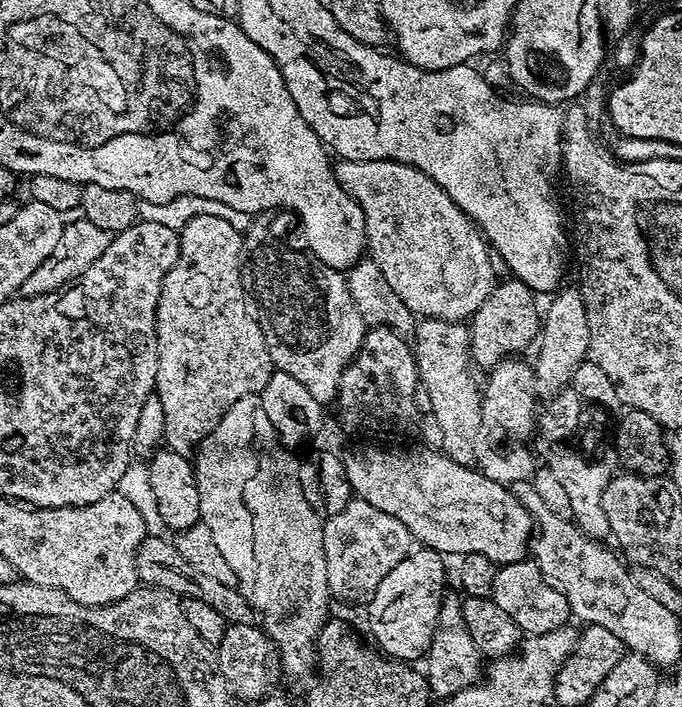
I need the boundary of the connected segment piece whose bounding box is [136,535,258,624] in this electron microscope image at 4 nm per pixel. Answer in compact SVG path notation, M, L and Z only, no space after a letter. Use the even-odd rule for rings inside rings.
M149 535L144 540L136 555L136 575L139 583L149 588L170 590L175 596L184 600L210 602L210 606L214 606L214 610L218 610L218 614L222 614L222 618L226 618L229 624L257 623L256 611L242 595L239 587L225 586L215 578L200 573L195 566L190 566L190 562L186 562L186 558L182 558L182 554L178 554L175 543L164 536Z

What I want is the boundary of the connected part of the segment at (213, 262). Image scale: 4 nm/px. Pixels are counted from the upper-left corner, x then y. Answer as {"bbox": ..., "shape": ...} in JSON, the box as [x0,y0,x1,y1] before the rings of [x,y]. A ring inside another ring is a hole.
{"bbox":[154,214,274,457],"shape":[[[212,214],[191,216],[185,222],[184,227],[179,229],[179,233],[180,253],[174,262],[174,266],[164,276],[162,290],[158,298],[158,310],[156,311],[158,378],[156,379],[156,391],[154,395],[162,402],[162,410],[166,410],[166,434],[164,435],[163,443],[171,451],[191,457],[199,449],[202,441],[214,430],[214,426],[218,426],[218,422],[222,422],[226,410],[230,410],[230,406],[234,406],[234,402],[238,402],[238,398],[255,396],[263,390],[266,382],[270,382],[274,365],[270,358],[270,350],[266,346],[266,338],[262,334],[260,323],[256,321],[253,309],[250,307],[250,297],[244,287],[242,253],[245,251],[246,244],[245,241],[240,241],[243,240],[242,234],[238,230],[234,230],[234,226],[230,226],[230,222],[226,222],[226,218],[214,218]]]}

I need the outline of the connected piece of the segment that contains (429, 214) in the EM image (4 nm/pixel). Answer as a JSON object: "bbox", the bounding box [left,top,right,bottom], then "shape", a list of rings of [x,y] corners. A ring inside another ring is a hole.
{"bbox":[334,159,494,322],"shape":[[[337,159],[334,164],[334,180],[344,192],[356,199],[364,215],[364,235],[370,258],[378,270],[382,270],[382,278],[390,282],[390,290],[402,298],[413,316],[464,322],[474,315],[482,302],[486,302],[494,287],[492,264],[488,261],[489,249],[464,211],[428,176],[397,160]],[[408,268],[424,269],[417,280],[411,280]]]}

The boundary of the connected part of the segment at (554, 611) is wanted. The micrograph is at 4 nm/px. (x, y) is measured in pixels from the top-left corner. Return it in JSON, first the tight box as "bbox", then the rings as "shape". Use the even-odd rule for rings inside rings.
{"bbox":[490,558,570,636],"shape":[[[532,558],[497,567],[494,590],[490,598],[495,604],[502,606],[502,610],[506,610],[510,618],[514,618],[521,633],[528,636],[541,636],[553,632],[565,627],[570,620],[566,598],[558,590],[554,590],[550,582],[546,582],[546,578],[540,572],[539,563],[535,559],[532,561]]]}

